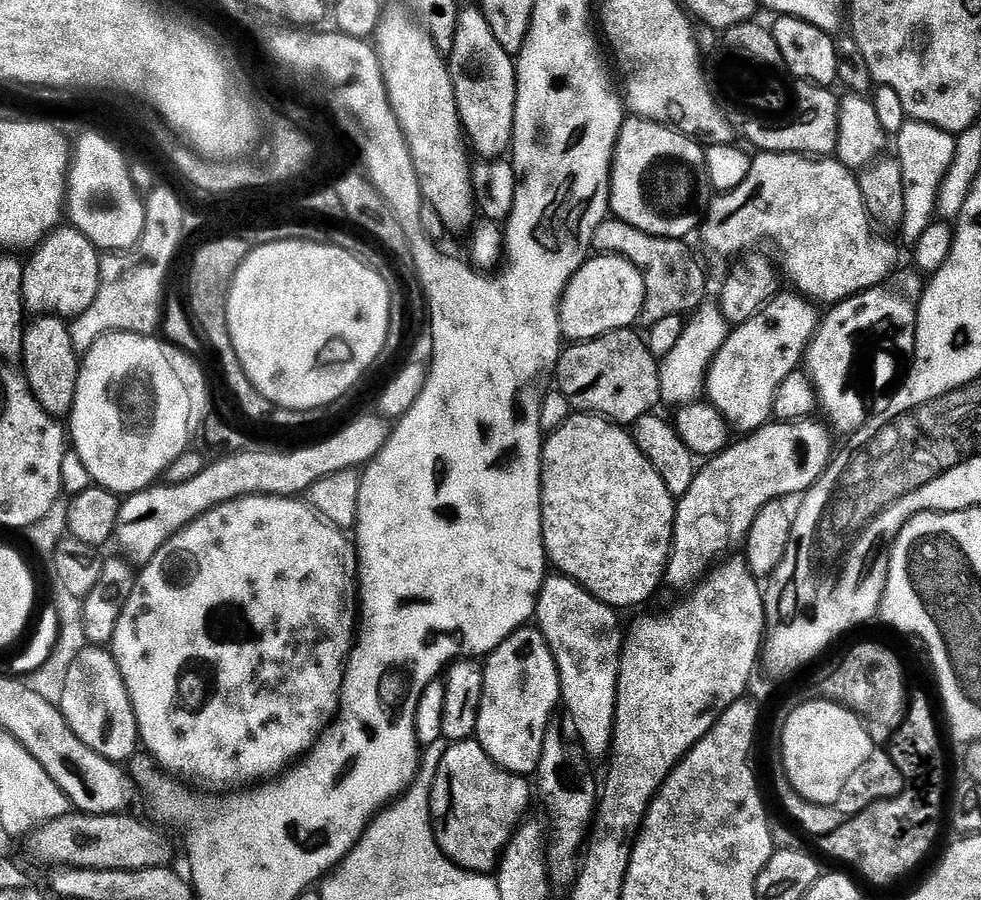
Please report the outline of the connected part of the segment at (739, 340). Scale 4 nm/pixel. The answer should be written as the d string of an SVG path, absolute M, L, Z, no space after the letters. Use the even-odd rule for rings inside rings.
M777 294L765 304L754 318L745 324L737 324L728 333L725 344L718 350L715 359L708 368L706 396L713 408L724 415L731 425L741 428L741 433L751 434L758 428L764 427L773 419L776 407L776 391L780 389L782 381L801 367L808 351L812 337L820 326L821 313L816 313L817 305L812 300L800 294L784 296Z

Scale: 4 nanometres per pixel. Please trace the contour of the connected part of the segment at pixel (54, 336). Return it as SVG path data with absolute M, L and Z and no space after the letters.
M55 317L37 319L27 327L24 334L22 371L28 380L34 398L52 418L67 417L72 411L74 394L78 386L81 357L76 356L76 344L65 321Z

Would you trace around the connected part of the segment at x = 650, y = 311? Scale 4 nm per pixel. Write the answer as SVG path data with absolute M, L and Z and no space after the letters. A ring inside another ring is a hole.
M609 218L594 230L593 249L600 254L623 256L644 275L644 309L639 323L650 326L681 314L692 314L705 303L704 272L700 264L688 253L684 240L667 240L646 234L626 222Z

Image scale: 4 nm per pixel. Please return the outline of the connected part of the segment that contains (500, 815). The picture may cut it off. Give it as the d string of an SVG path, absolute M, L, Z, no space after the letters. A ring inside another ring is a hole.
M473 738L449 743L446 758L442 758L438 774L432 783L432 827L436 830L438 846L466 872L495 873L505 848L521 827L520 819L523 818L528 803L534 800L533 789L530 784L528 789L527 783L529 784L529 781L525 777L518 776L515 772L507 772L504 767L494 763L479 740Z

